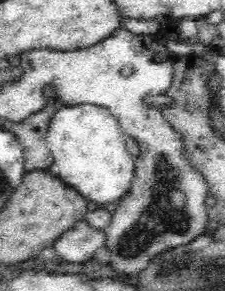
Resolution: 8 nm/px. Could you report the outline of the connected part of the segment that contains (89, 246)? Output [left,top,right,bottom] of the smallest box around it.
[49,222,106,263]

